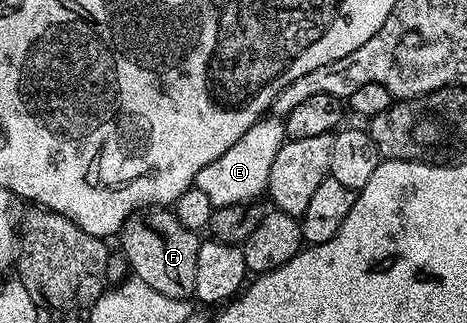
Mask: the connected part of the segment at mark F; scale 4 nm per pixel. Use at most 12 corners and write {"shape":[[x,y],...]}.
{"shape":[[151,206],[122,224],[121,255],[168,298],[193,297],[200,236]]}

